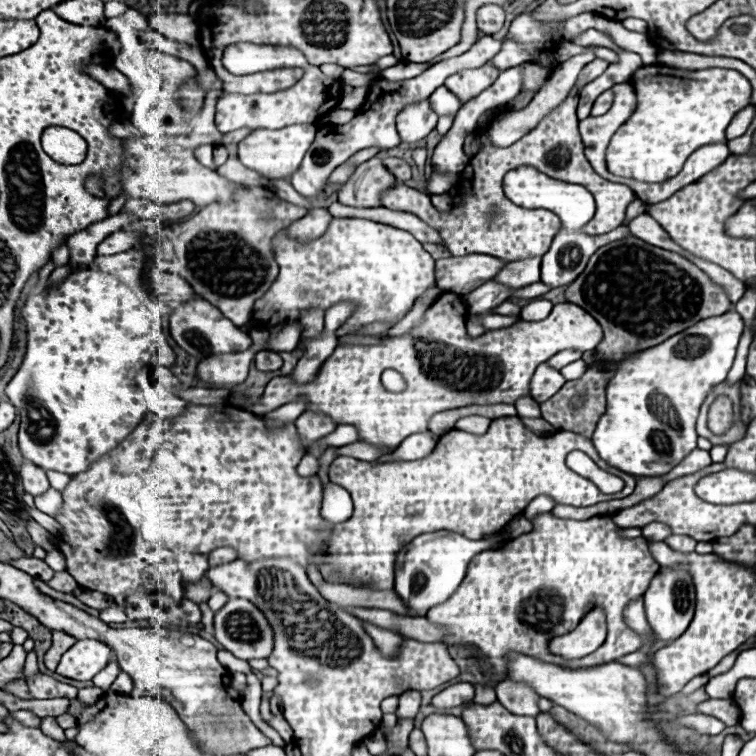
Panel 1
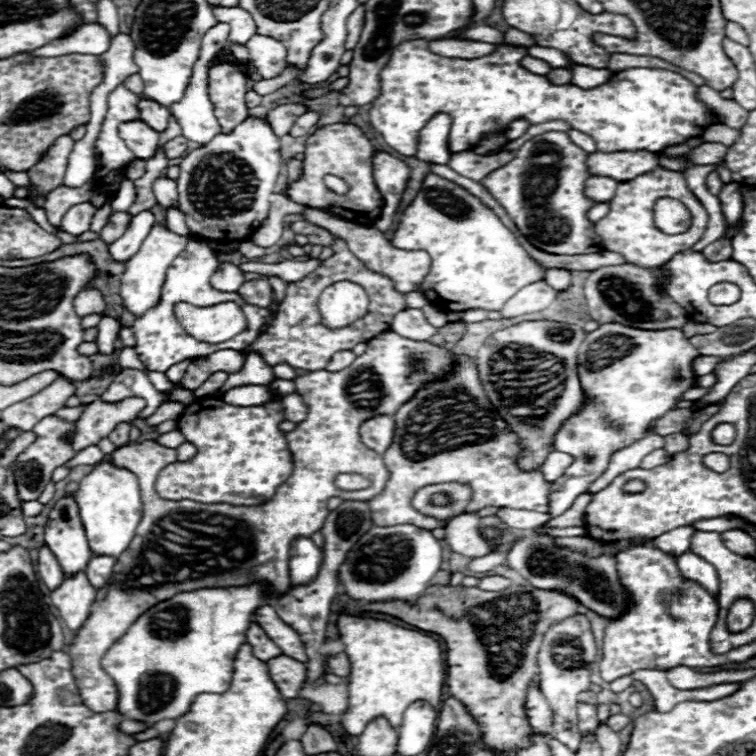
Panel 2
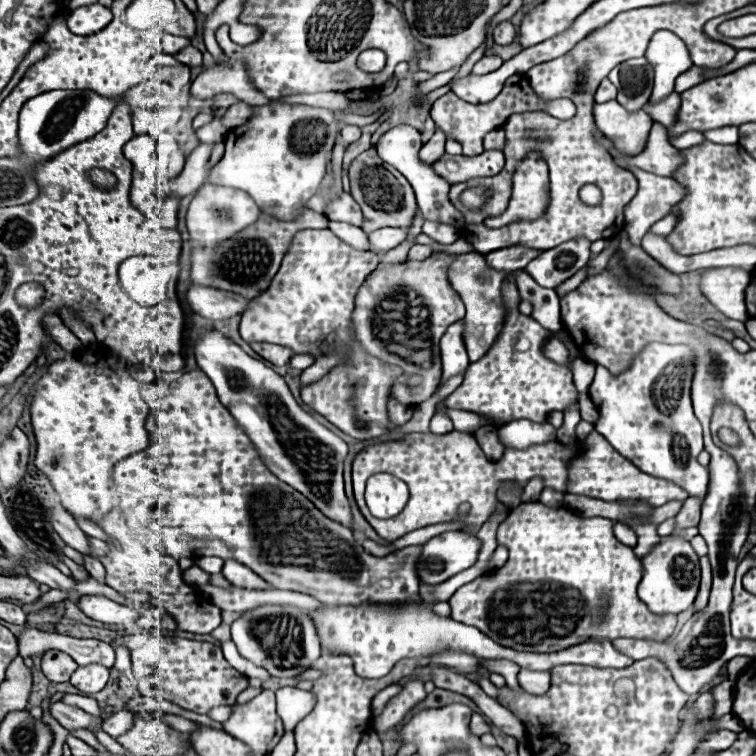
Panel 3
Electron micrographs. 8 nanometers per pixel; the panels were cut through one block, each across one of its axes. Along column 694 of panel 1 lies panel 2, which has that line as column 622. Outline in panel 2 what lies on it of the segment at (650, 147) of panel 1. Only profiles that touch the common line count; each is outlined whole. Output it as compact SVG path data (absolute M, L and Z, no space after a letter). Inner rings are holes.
M412 40L400 44L392 50L388 64L380 72L380 96L372 102L370 124L382 134L386 144L400 154L416 154L418 132L424 124L438 112L452 118L448 146L452 152L470 150L488 134L500 134L514 120L528 120L530 124L542 124L550 120L566 120L574 130L580 130L594 138L600 152L620 152L620 150L650 150L658 152L670 144L682 144L692 136L702 136L714 122L702 102L696 100L696 86L684 76L662 70L662 68L630 68L620 70L610 76L610 80L598 88L584 90L574 84L556 86L548 82L546 76L532 74L522 68L520 60L526 56L526 48L496 44L496 50L482 58L442 58L428 50L426 40Z

